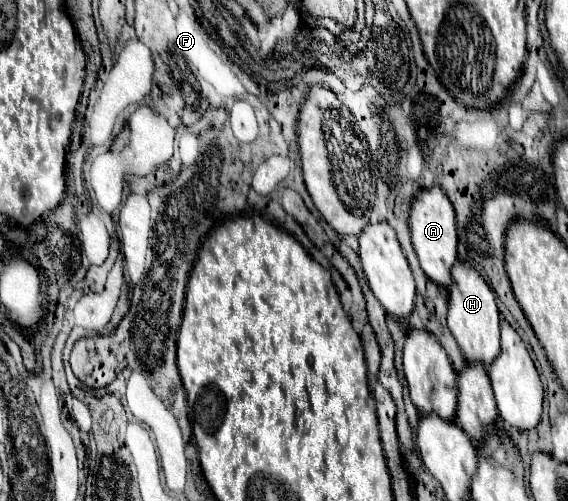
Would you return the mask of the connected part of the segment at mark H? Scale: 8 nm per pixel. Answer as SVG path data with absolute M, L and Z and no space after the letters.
M456 262L452 268L452 288L448 300L448 326L456 338L466 362L480 362L488 366L500 354L500 314L494 292L484 278L468 264Z

